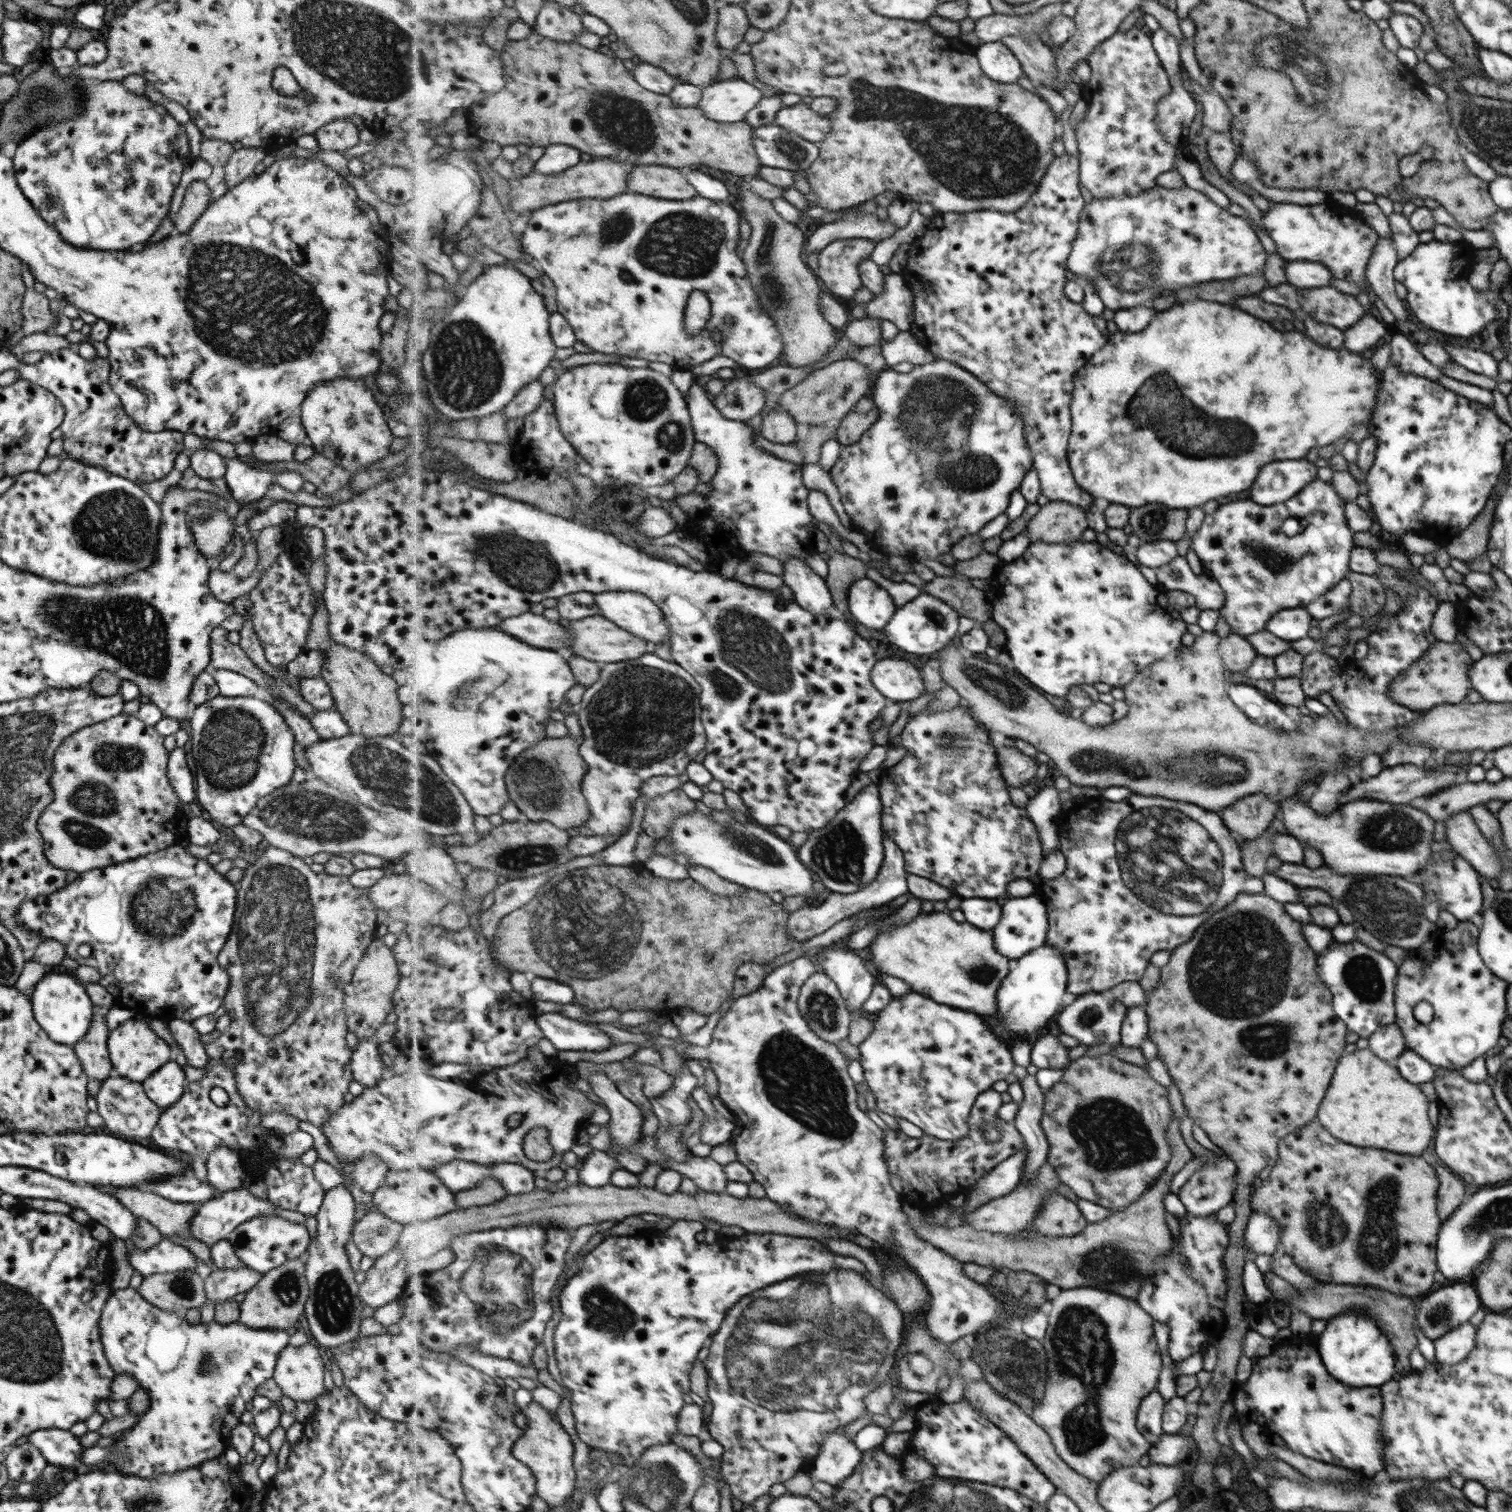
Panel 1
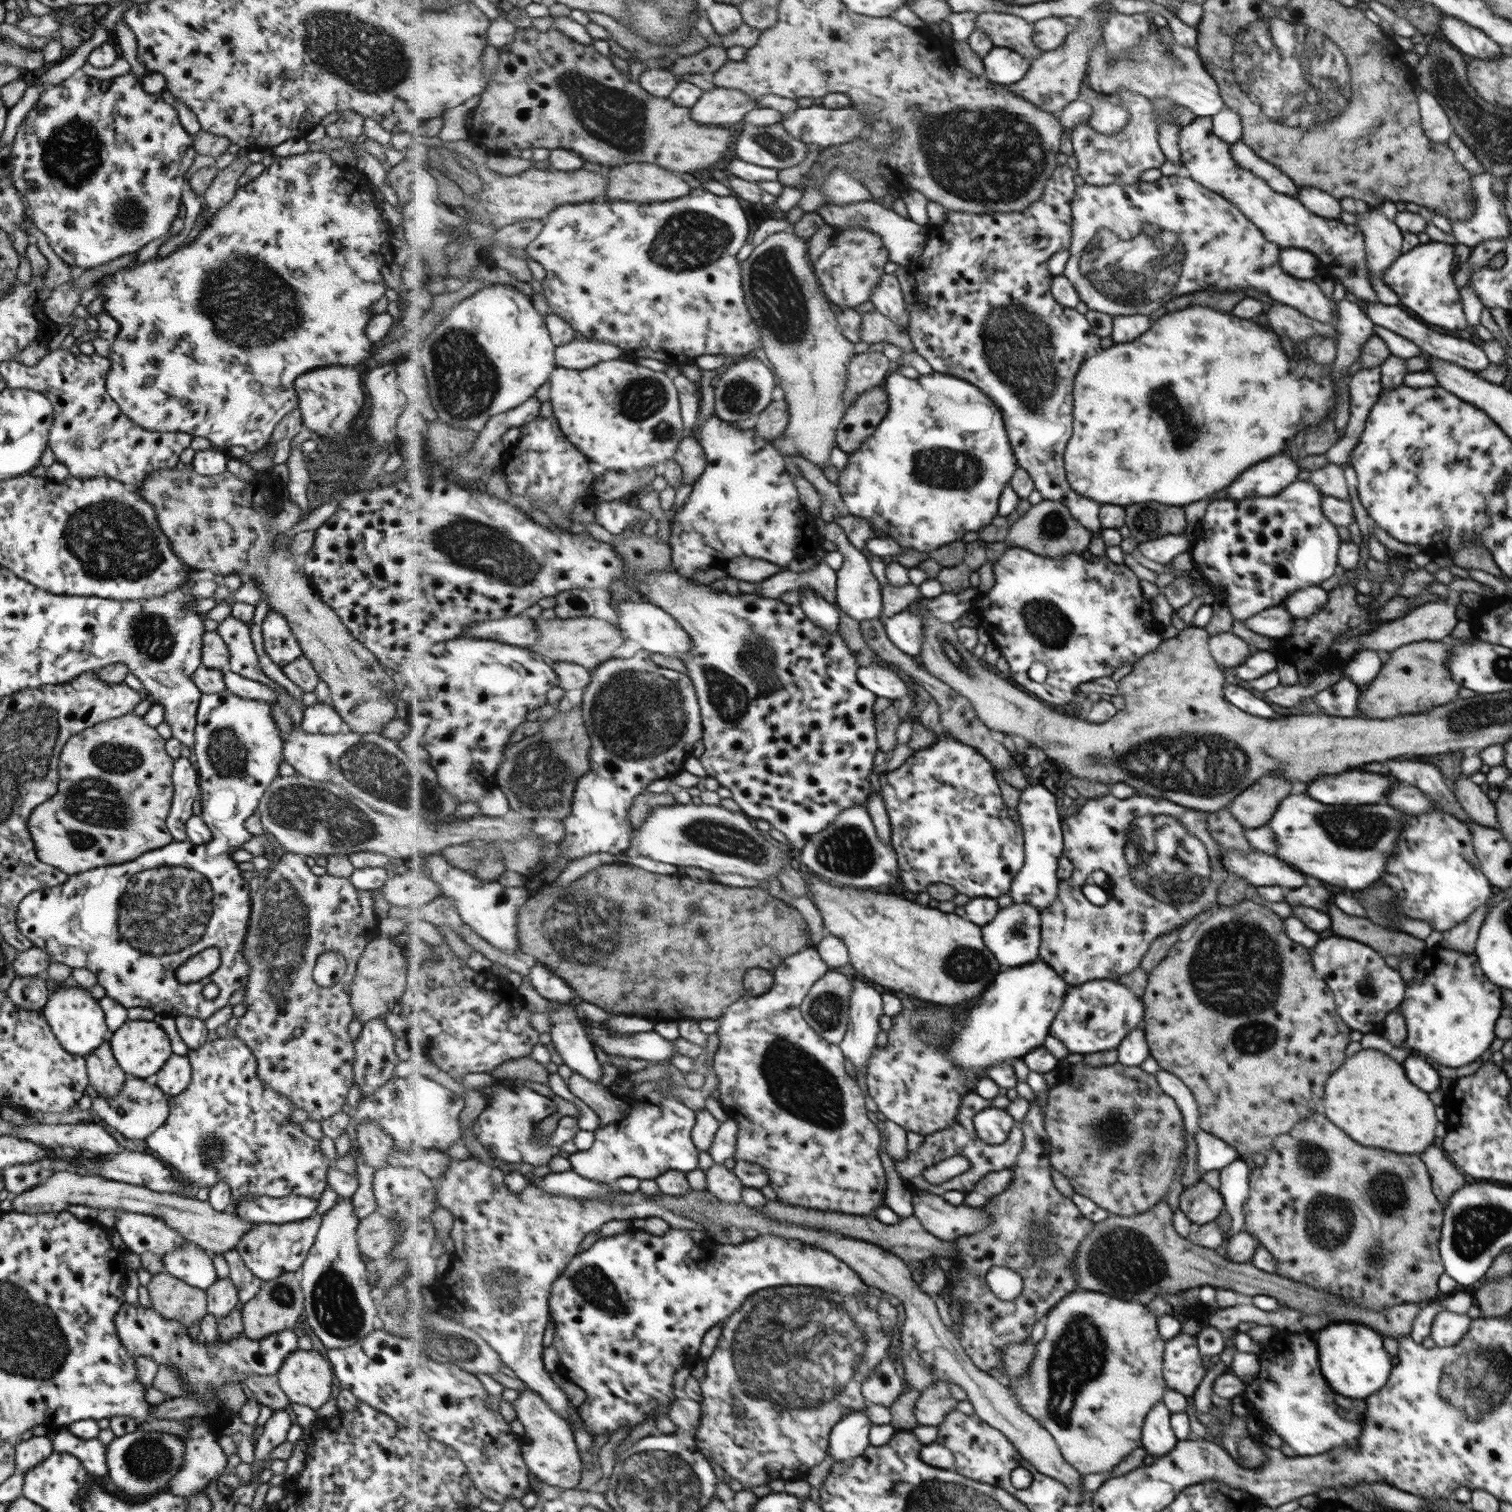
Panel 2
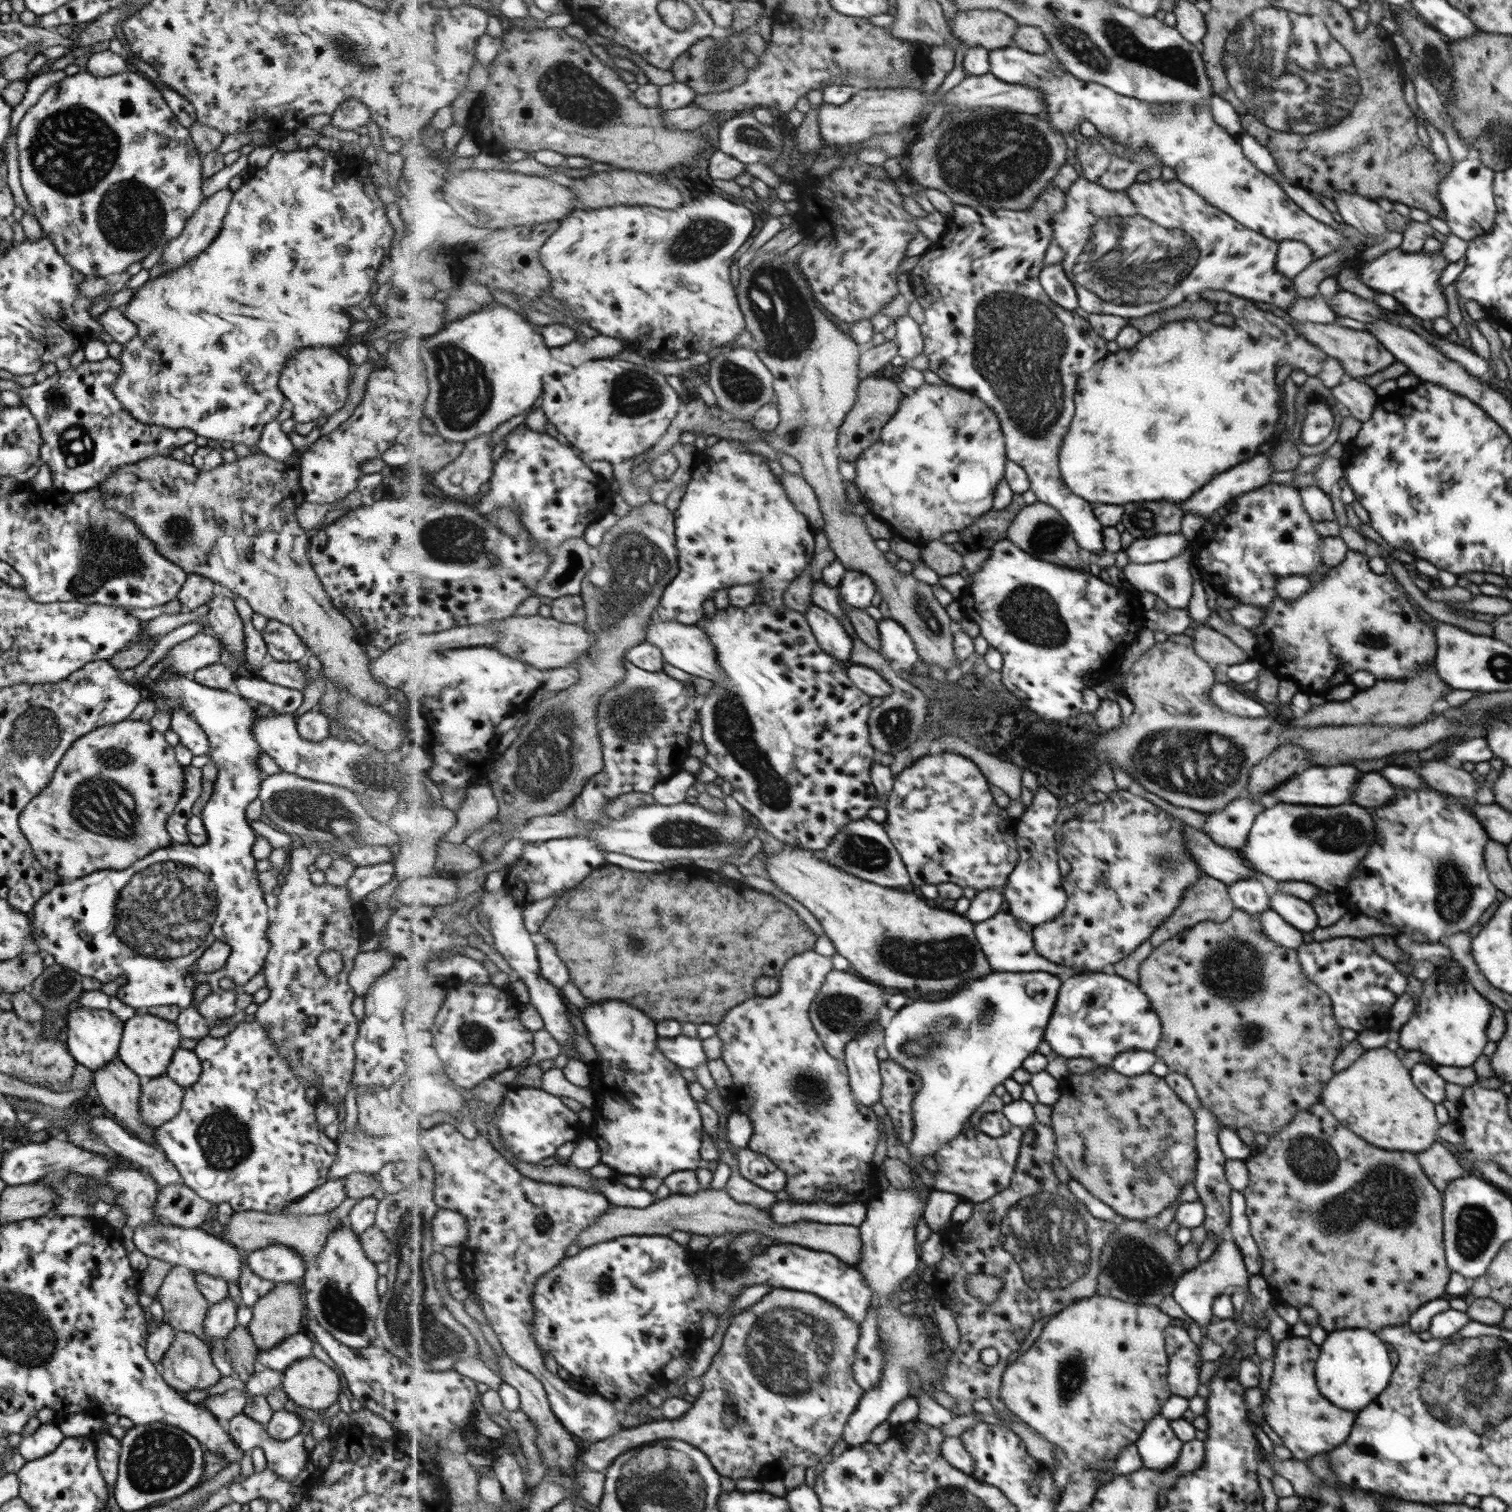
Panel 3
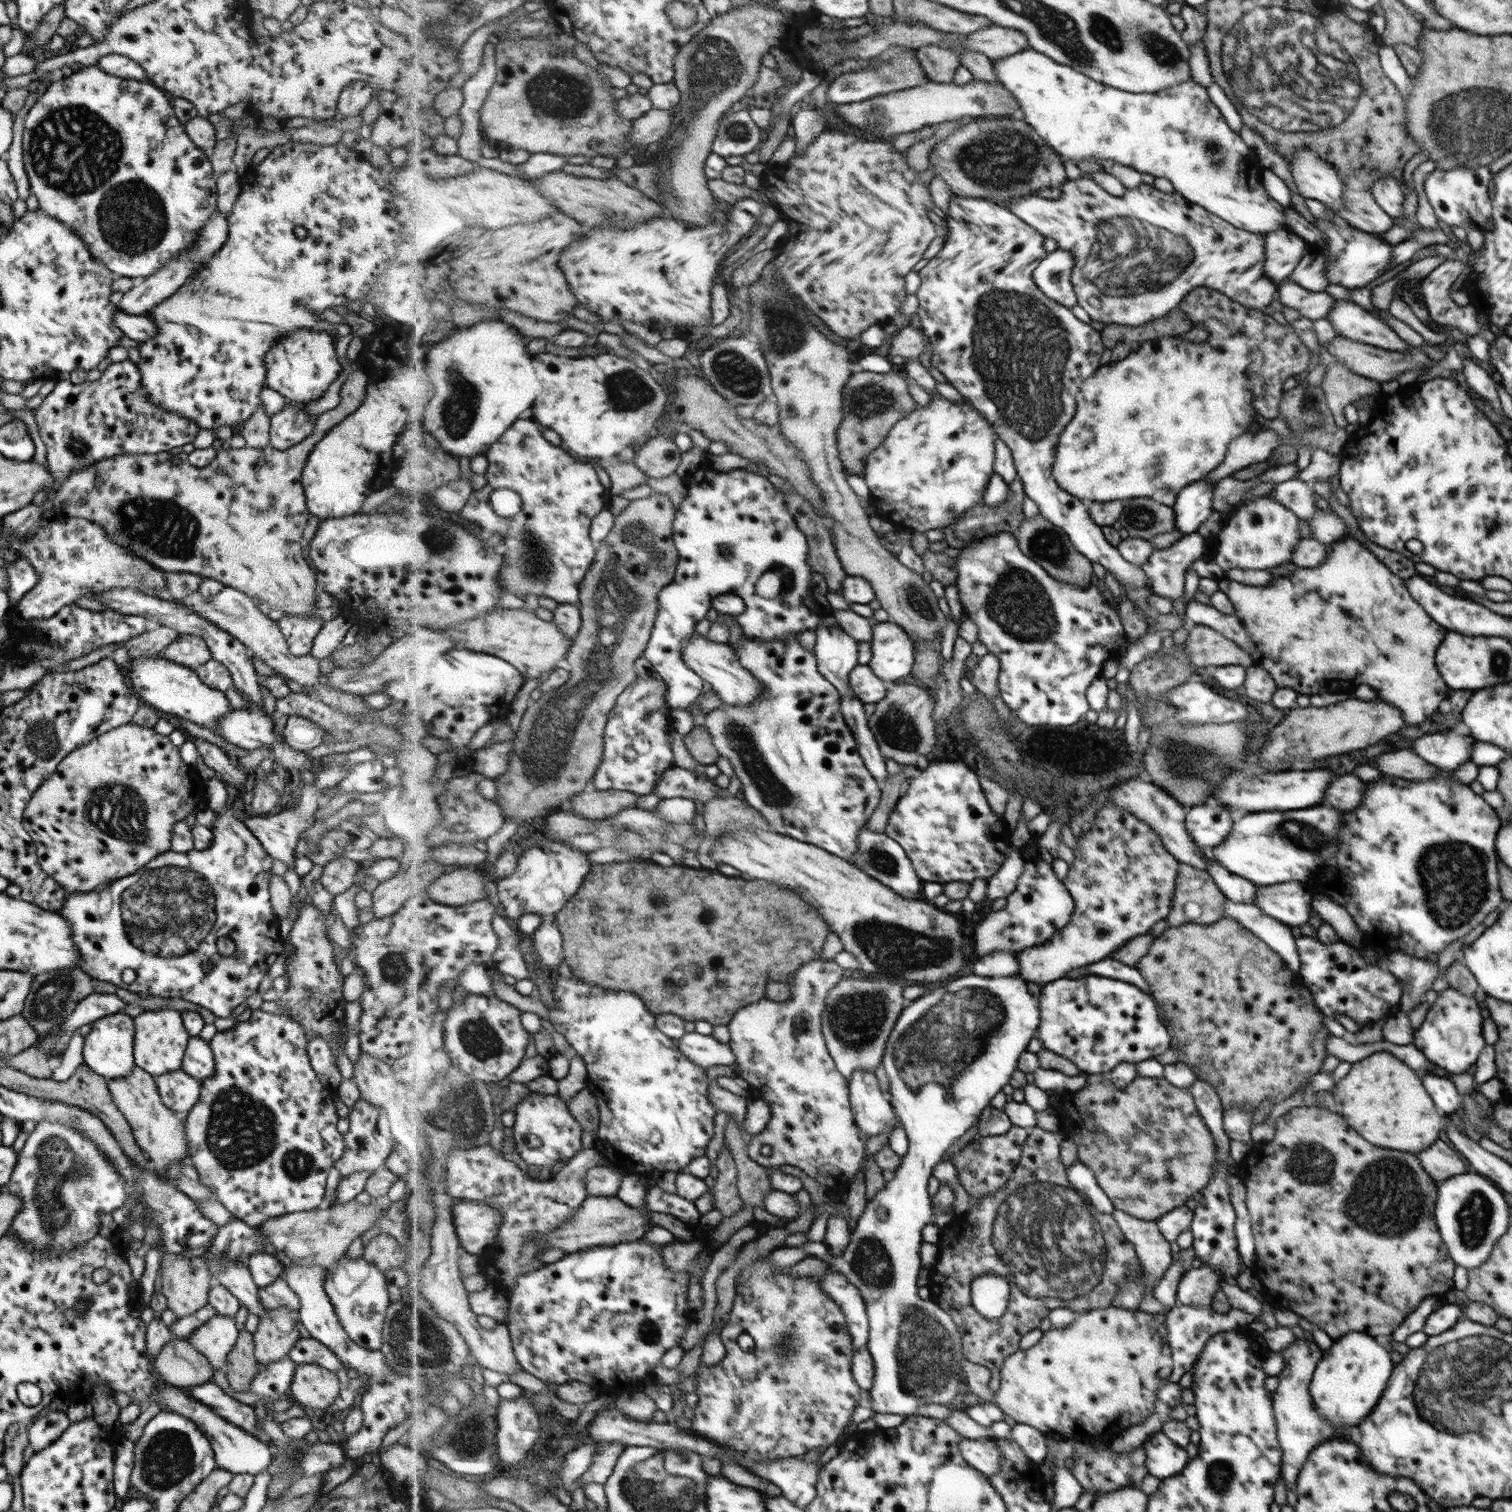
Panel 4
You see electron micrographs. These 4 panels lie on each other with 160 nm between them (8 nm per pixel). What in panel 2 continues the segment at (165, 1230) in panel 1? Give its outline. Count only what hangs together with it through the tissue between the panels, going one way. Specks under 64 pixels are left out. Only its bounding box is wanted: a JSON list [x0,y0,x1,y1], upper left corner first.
[11,1170,255,1254]

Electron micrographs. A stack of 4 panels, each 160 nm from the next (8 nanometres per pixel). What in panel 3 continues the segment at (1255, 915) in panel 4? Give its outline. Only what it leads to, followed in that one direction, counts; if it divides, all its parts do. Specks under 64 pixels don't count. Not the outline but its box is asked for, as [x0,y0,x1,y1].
[1256,910,1303,949]

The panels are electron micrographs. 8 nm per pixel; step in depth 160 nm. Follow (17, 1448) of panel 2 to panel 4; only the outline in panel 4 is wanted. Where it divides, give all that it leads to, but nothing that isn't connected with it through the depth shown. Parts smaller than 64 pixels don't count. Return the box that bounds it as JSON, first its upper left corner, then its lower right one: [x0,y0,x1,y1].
[28,1411,69,1452]

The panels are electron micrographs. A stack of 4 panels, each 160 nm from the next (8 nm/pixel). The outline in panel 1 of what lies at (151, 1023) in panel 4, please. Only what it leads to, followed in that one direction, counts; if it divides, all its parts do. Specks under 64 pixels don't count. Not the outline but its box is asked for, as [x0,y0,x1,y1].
[106,1017,172,1082]

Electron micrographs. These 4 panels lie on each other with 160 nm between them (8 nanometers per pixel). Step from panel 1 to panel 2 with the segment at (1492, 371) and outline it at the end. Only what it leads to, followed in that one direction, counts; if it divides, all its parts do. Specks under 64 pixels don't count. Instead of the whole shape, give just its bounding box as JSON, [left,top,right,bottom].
[1361,302,1489,372]

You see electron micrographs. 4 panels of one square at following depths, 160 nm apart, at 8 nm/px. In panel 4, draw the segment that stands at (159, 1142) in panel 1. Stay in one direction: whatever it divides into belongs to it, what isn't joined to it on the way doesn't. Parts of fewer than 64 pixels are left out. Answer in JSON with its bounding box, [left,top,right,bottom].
[183,1009,343,1227]

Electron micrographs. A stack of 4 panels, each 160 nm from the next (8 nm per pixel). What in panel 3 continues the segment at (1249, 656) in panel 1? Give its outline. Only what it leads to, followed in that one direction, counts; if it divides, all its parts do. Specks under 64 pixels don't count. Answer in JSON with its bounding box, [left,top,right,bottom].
[1191,624,1247,668]

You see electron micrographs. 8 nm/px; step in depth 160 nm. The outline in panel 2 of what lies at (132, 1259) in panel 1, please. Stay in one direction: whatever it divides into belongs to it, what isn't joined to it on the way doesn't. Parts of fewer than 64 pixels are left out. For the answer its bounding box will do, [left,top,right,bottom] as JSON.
[160,1243,217,1291]

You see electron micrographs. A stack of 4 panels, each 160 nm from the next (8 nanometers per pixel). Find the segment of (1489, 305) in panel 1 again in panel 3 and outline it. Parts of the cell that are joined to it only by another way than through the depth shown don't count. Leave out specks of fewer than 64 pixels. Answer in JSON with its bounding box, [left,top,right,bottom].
[1357,247,1447,322]

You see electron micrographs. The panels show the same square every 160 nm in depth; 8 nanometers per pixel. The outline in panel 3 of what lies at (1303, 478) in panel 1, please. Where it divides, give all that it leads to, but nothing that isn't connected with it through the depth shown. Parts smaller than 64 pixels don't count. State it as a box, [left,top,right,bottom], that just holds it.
[1181,453,1274,518]

